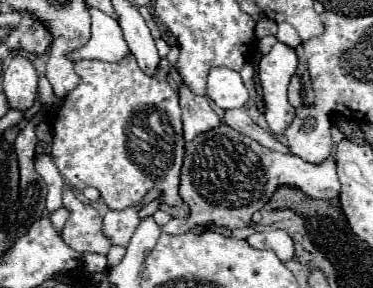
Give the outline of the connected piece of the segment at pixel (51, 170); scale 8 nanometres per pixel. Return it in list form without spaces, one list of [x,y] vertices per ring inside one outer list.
[[[37,154],[35,158],[35,170],[37,174],[45,180],[49,194],[47,194],[47,210],[53,212],[57,208],[61,208],[61,192],[63,192],[63,178],[57,170],[57,166],[53,164],[49,154]]]

